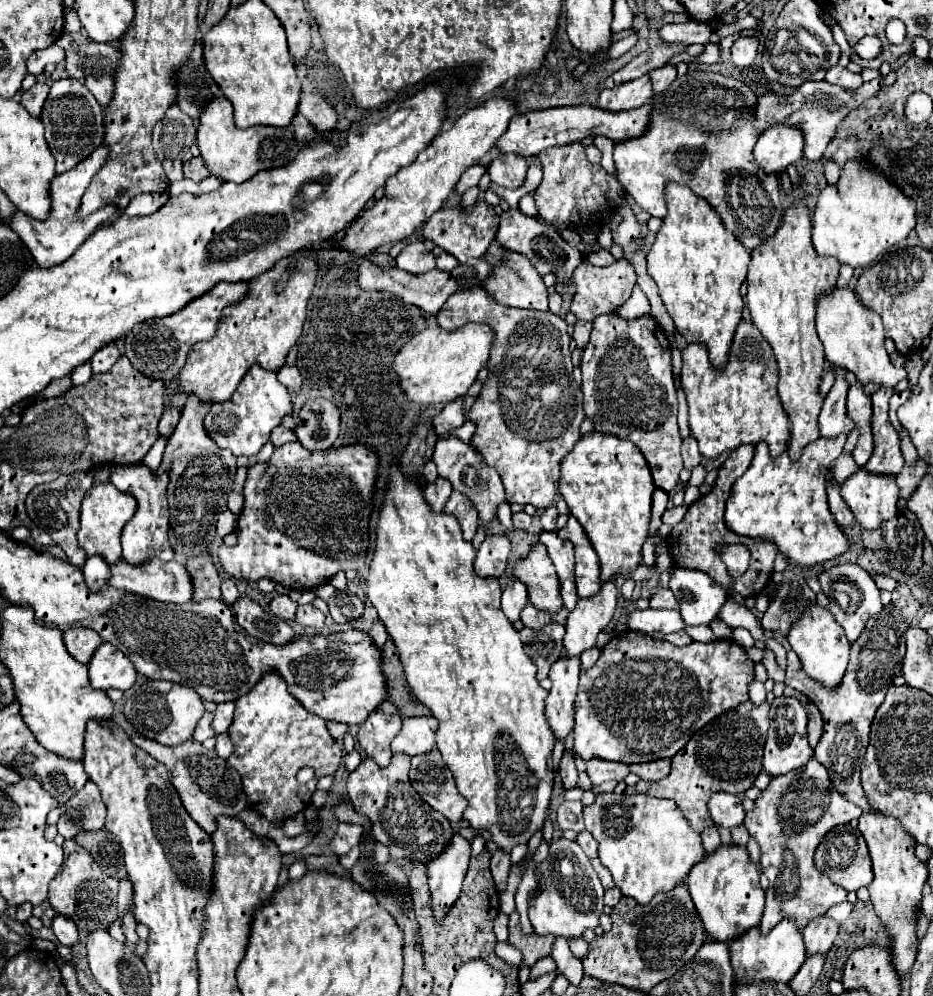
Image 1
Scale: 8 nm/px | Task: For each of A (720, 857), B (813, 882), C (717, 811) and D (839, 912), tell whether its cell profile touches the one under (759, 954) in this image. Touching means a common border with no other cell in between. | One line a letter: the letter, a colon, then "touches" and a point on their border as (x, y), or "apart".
A: touches (743, 933)
B: touches (778, 923)
C: apart
D: apart

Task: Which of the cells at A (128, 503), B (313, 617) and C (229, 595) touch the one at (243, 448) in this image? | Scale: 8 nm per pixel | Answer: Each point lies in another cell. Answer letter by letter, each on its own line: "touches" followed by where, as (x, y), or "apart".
A: apart
B: apart
C: apart

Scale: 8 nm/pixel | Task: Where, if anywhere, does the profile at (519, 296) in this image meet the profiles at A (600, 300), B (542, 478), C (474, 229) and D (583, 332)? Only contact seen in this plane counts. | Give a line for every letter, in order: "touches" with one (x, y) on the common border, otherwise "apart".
A: apart
B: touches (511, 306)
C: touches (488, 246)
D: apart

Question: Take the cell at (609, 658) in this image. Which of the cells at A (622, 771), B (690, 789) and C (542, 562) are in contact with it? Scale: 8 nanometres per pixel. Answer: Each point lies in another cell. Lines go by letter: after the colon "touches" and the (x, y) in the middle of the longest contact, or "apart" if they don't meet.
A: touches (608, 760)
B: touches (707, 723)
C: apart

